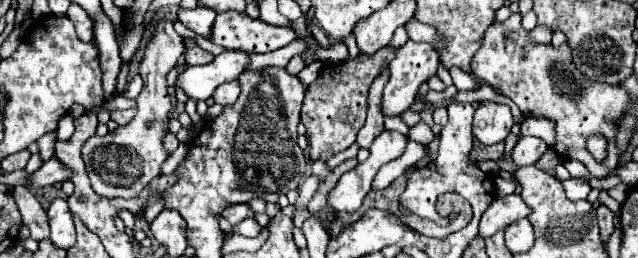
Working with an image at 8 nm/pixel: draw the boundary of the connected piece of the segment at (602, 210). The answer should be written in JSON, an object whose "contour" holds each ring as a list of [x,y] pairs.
{"contour":[[[599,204],[599,208],[595,210],[597,214],[597,222],[601,228],[601,240],[605,242],[609,238],[609,234],[613,232],[613,222],[615,222],[615,212],[609,210],[605,204]]]}

